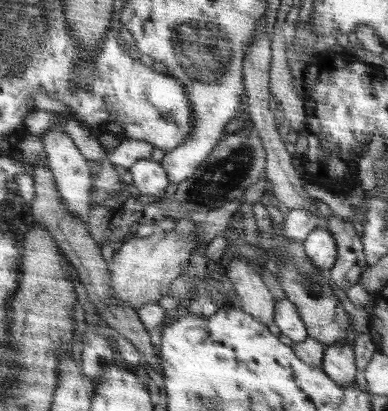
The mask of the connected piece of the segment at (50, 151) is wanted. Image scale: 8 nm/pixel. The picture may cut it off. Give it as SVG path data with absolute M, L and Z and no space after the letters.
M60 126L52 127L51 130L43 133L41 141L47 155L48 167L56 180L65 208L70 215L78 216L82 221L86 221L89 209L93 205L90 193L94 188L89 161L79 152L73 139Z

